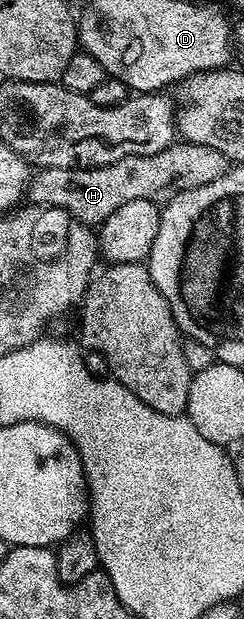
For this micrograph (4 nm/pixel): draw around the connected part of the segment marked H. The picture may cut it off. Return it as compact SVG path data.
M179 140L164 151L156 151L156 155L128 155L95 169L39 168L28 186L28 197L33 204L60 207L83 225L98 227L112 211L124 207L124 203L132 203L132 199L165 203L184 191L220 179L227 168L227 159L220 151Z

